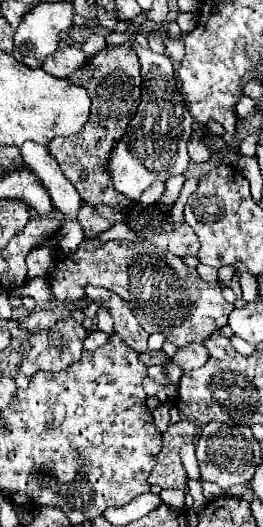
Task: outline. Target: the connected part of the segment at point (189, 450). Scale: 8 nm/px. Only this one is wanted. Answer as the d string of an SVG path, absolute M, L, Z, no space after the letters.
M187 443L183 449L181 449L181 461L183 461L183 467L189 475L189 479L197 479L199 481L199 465L197 465L197 459L195 459L195 443Z

